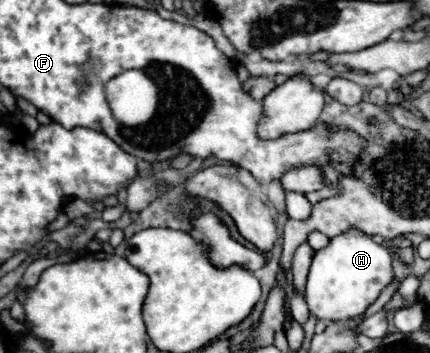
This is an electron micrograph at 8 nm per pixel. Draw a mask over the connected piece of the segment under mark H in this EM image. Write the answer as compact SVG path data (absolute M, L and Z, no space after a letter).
M348 230L330 240L330 244L314 254L308 282L306 302L310 314L318 320L350 320L360 316L392 282L392 254L376 244L360 230Z

